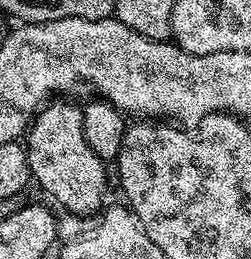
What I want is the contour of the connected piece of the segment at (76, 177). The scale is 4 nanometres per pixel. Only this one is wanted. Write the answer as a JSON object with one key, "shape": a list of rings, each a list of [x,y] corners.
{"shape":[[[51,104],[41,107],[28,125],[26,151],[31,179],[40,184],[47,182],[48,160],[89,160],[92,164],[72,164],[62,169],[52,180],[52,192],[65,213],[92,216],[99,213],[106,204],[104,172],[99,163],[92,162],[96,160],[96,155],[94,150],[90,150],[90,142],[86,142],[84,113],[72,104]]]}

